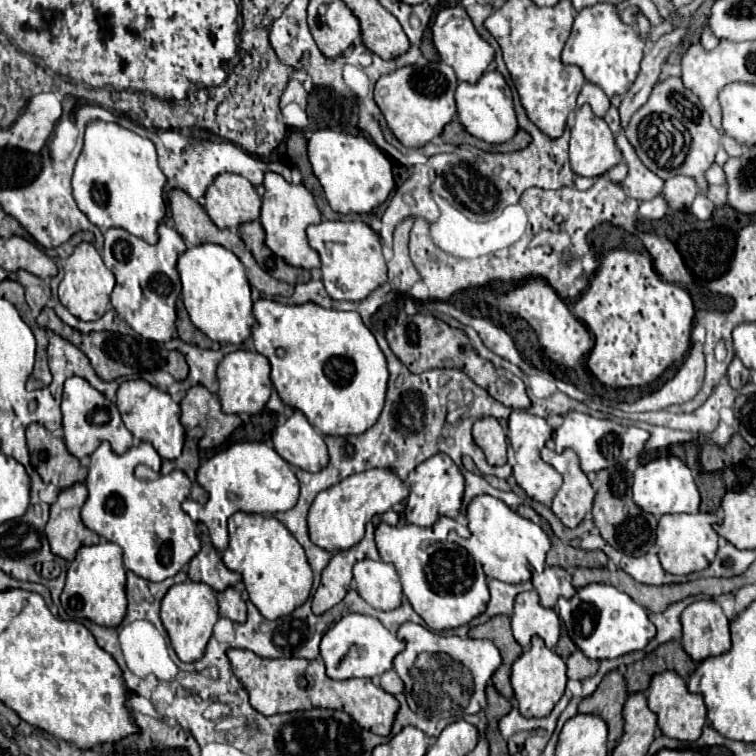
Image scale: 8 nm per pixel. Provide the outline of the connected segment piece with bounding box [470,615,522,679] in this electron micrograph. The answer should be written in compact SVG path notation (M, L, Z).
M496 615L488 623L472 627L470 629L470 637L474 637L474 639L486 637L486 639L490 639L498 647L498 651L502 653L502 665L496 669L496 673L492 675L492 679L510 679L510 667L512 667L512 663L522 653L522 647L512 637L510 617Z

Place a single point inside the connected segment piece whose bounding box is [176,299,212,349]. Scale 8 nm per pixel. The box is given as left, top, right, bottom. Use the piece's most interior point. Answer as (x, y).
(187, 332)

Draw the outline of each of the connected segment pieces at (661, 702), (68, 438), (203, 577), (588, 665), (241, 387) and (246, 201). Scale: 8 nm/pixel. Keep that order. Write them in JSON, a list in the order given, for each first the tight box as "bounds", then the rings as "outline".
[{"bounds":[648,671,706,741],"outline":[[[674,671],[658,673],[648,689],[648,707],[658,715],[658,725],[664,735],[678,741],[696,741],[706,723],[706,705],[700,693],[690,693],[686,681]]]},{"bounds":[62,377,132,459],"outline":[[[70,377],[64,385],[64,399],[62,399],[62,415],[64,415],[64,441],[68,451],[84,459],[94,453],[94,449],[102,441],[110,441],[114,453],[126,453],[132,447],[132,433],[126,429],[124,421],[120,419],[118,407],[108,401],[98,389],[94,389],[82,377]]]},{"bounds":[188,525,241,591],"outline":[[[200,525],[200,539],[202,539],[202,549],[200,553],[190,561],[188,565],[188,577],[192,581],[202,581],[210,585],[214,591],[224,591],[226,587],[236,586],[241,582],[241,575],[226,568],[218,551],[214,549],[210,535],[204,525]]]},{"bounds":[566,651,598,681],"outline":[[[574,651],[568,657],[566,665],[568,665],[568,679],[578,679],[578,681],[596,675],[598,671],[598,661],[588,659],[582,651]]]},{"bounds":[218,351,272,413],"outline":[[[234,351],[228,353],[218,365],[218,397],[224,413],[258,413],[270,399],[272,381],[270,381],[270,363],[264,355],[256,351]]]},{"bounds":[206,173,260,229],"outline":[[[222,173],[206,189],[206,213],[220,229],[236,229],[240,223],[260,217],[256,187],[236,173]]]}]

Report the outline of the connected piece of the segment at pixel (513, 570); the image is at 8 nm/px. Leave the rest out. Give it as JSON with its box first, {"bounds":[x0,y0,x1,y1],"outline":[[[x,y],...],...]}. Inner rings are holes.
{"bounds":[458,495,548,583],"outline":[[[478,495],[470,501],[468,511],[468,529],[472,531],[472,537],[460,539],[458,545],[462,545],[482,567],[488,577],[494,577],[504,583],[522,583],[530,579],[528,569],[528,551],[546,551],[548,553],[548,535],[540,529],[540,525],[532,523],[526,517],[520,517],[514,513],[504,501],[492,497],[492,495]]]}

